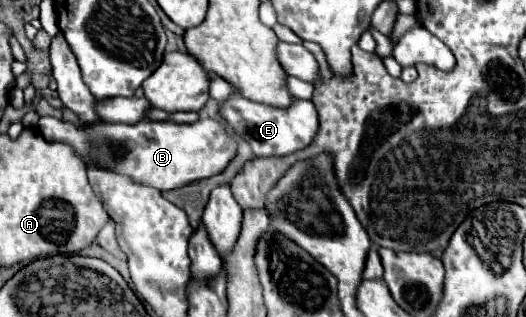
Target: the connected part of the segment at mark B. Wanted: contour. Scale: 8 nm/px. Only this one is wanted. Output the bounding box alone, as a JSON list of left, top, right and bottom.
[38,118,236,192]

